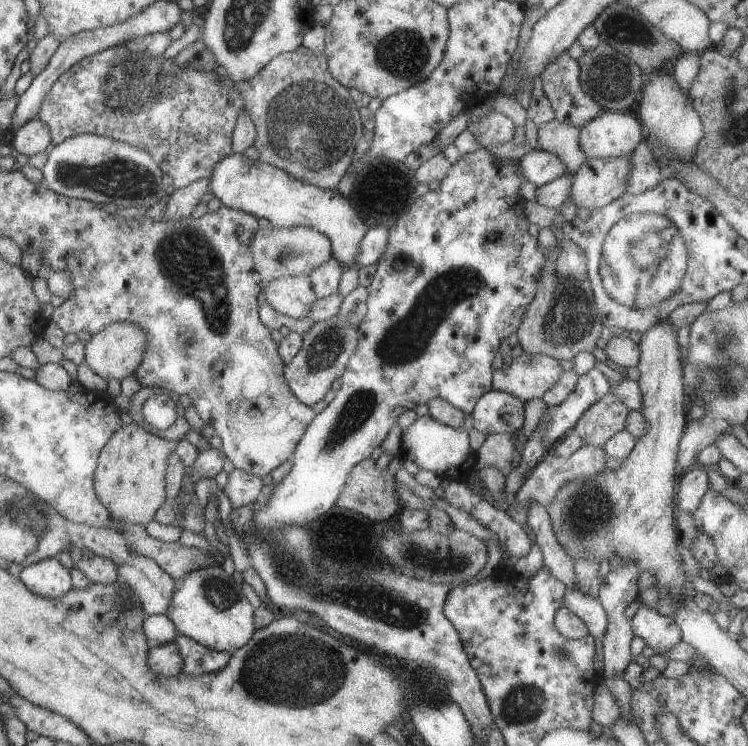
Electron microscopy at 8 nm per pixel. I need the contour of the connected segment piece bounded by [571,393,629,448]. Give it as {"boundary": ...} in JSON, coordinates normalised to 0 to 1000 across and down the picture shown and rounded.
{"boundary":[[[810,527],[779,552],[763,576],[781,595],[805,601],[817,584],[834,578],[840,552],[825,531]]]}

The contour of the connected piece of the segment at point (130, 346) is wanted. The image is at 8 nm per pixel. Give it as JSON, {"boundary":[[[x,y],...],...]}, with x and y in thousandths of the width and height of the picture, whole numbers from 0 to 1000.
{"boundary":[[[154,432],[136,438],[112,461],[112,488],[138,508],[152,507],[162,511],[178,503],[189,488],[195,469],[197,448],[191,441],[176,433]]]}

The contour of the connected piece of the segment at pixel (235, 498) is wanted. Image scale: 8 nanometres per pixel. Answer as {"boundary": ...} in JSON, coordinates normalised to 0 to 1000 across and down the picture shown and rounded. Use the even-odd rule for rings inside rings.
{"boundary":[[[311,629],[306,633],[303,649],[298,661],[306,669],[311,682],[341,676],[349,666],[349,653],[353,651],[346,639]]]}

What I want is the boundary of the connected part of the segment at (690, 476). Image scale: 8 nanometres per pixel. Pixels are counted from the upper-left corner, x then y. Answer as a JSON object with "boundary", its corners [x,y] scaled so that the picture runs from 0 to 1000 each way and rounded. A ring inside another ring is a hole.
{"boundary":[[[932,623],[922,630],[912,631],[902,685],[925,689],[933,681],[947,651],[944,633],[944,627]]]}

